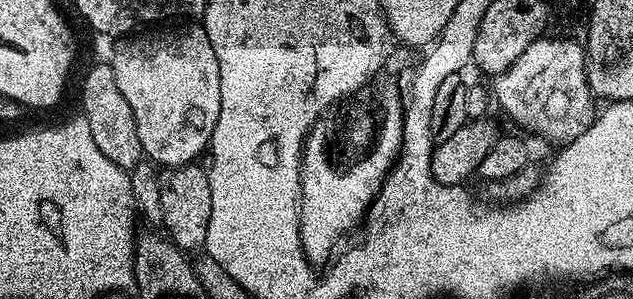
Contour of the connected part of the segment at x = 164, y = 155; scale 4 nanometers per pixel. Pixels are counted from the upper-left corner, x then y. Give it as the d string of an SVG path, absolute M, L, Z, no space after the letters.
M201 24L189 27L187 34L171 34L168 38L135 37L120 41L123 43L109 58L109 65L113 68L113 76L117 76L121 96L125 96L129 108L133 108L133 120L137 120L137 136L141 136L144 155L163 168L194 163L198 159L195 157L210 147L213 128L221 112L221 72L217 68L213 44L209 44Z

